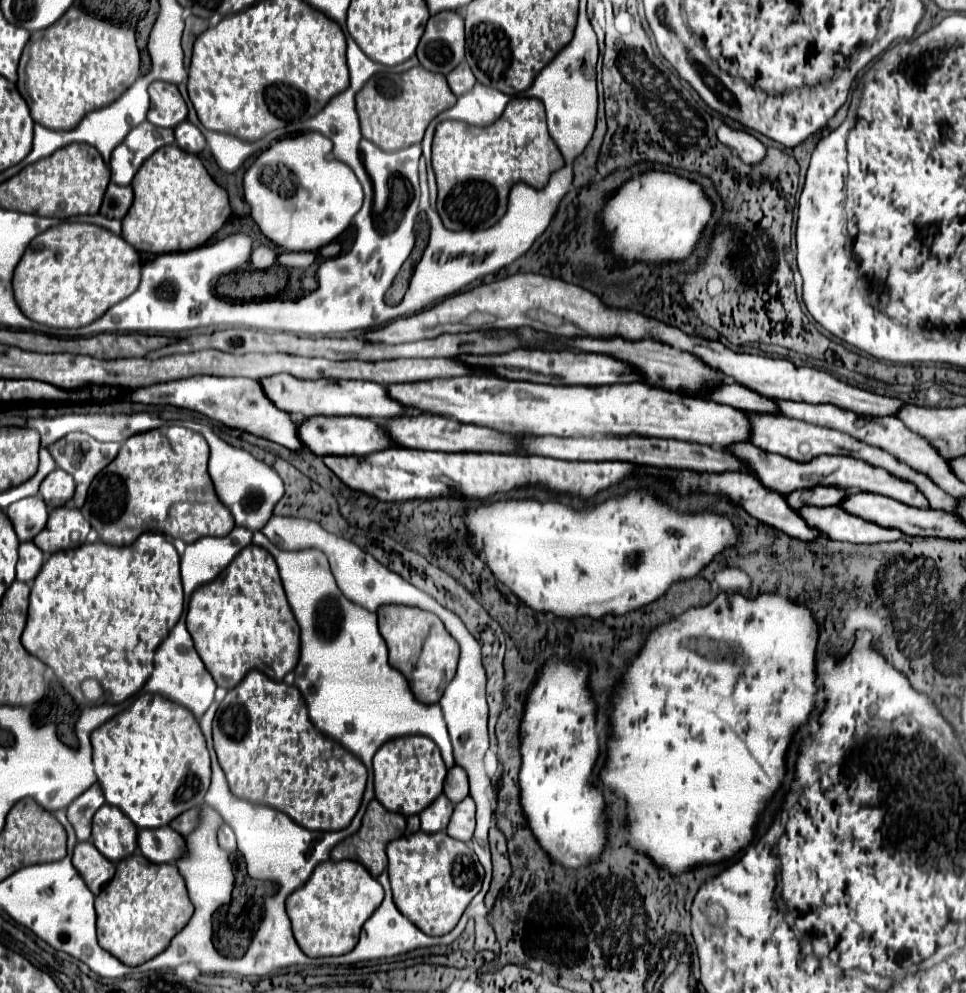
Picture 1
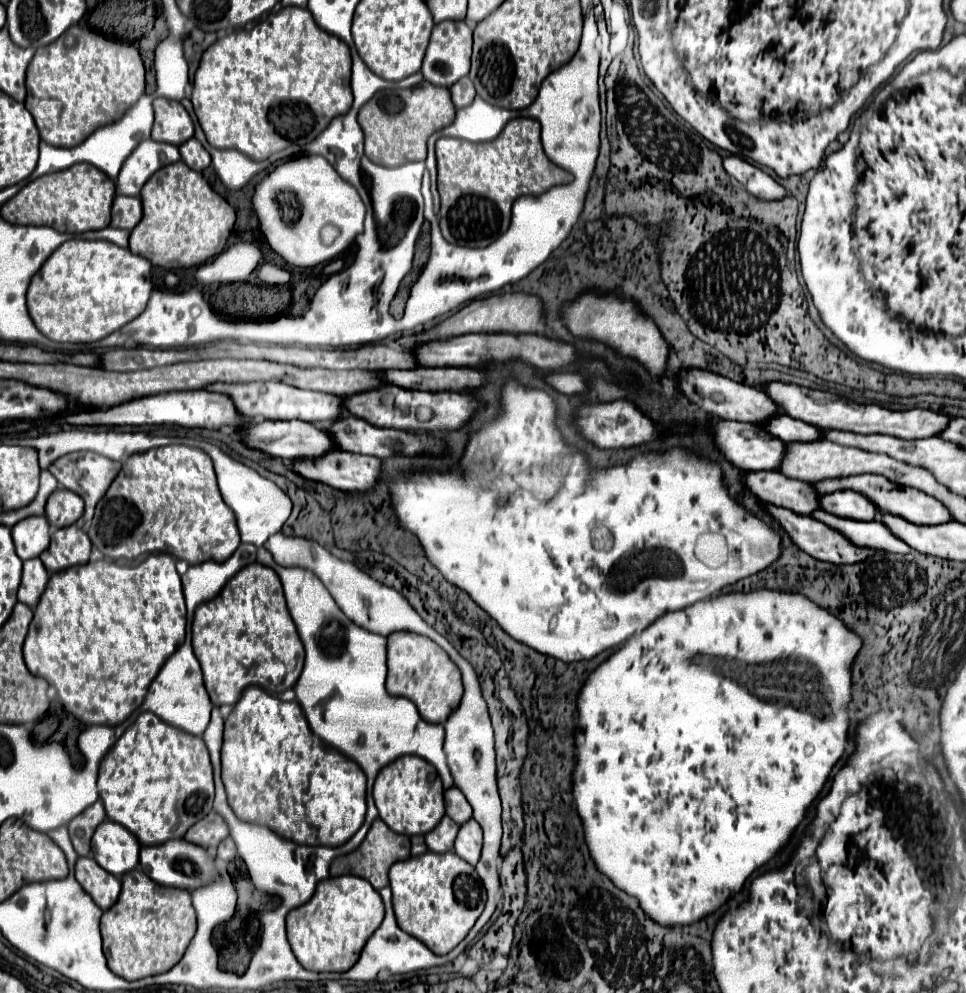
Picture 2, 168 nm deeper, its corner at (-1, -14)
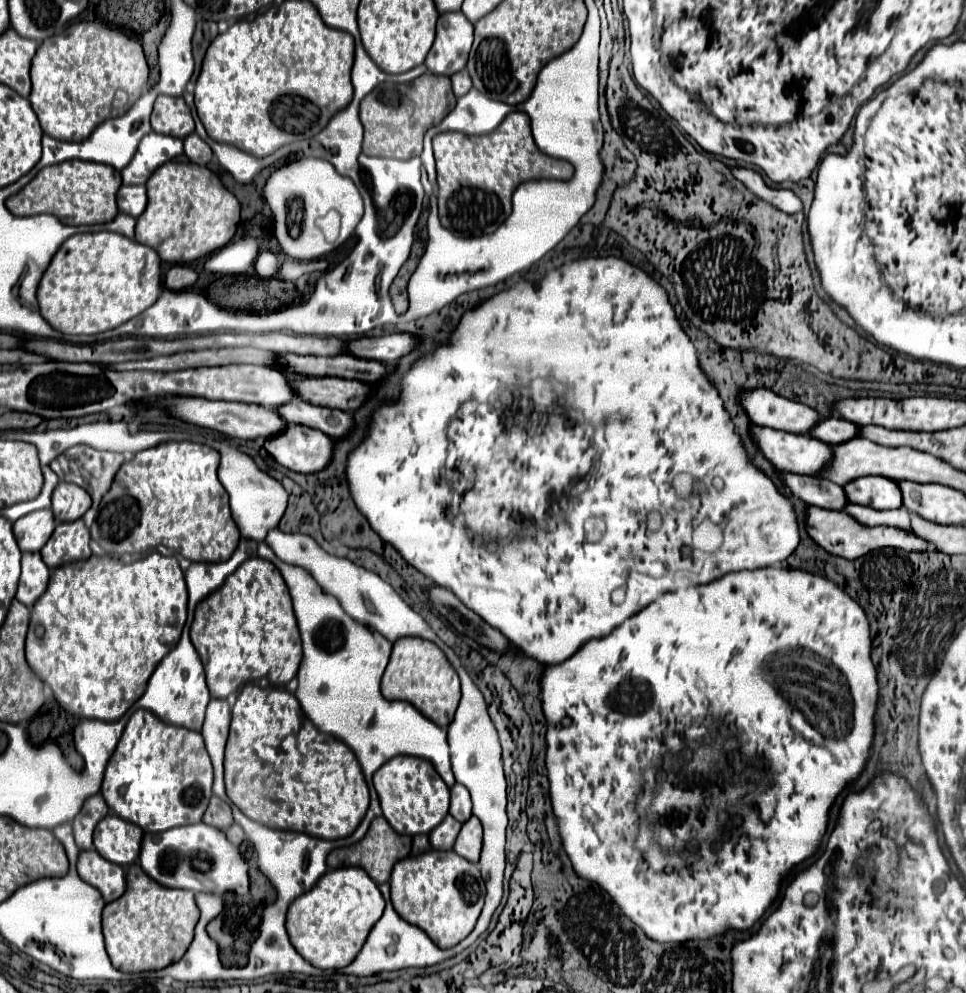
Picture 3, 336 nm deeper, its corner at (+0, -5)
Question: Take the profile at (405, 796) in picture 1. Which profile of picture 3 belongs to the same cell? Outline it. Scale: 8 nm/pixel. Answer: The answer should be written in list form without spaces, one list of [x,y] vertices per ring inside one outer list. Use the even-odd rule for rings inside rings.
[[[399,755],[381,765],[373,775],[373,785],[381,801],[385,819],[401,835],[429,833],[449,811],[449,787],[443,783],[435,767],[421,757]]]

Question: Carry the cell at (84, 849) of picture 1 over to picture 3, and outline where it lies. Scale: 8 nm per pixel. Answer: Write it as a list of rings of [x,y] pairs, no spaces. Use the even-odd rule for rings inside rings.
[[[95,849],[81,851],[77,861],[77,873],[83,881],[97,887],[105,899],[111,903],[125,893],[125,873],[119,865],[105,861]]]

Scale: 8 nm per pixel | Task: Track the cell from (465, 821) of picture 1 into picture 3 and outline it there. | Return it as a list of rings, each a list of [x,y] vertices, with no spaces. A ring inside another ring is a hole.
[[[473,815],[471,819],[467,819],[463,823],[463,827],[461,827],[459,835],[457,835],[457,841],[455,841],[455,847],[453,849],[461,857],[477,863],[479,861],[479,853],[481,853],[481,839],[483,839],[483,829],[481,829],[479,819]]]

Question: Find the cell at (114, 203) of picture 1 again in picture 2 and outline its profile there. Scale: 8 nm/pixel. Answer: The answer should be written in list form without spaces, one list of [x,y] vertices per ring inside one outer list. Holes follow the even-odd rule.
[[[116,196],[112,206],[112,226],[132,230],[142,220],[142,202],[132,196]]]

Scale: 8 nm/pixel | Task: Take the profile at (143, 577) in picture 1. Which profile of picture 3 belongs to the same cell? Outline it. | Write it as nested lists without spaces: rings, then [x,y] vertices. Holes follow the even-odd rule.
[[[151,553],[149,557],[145,559],[139,559],[139,561],[133,561],[133,563],[123,563],[121,559],[113,559],[109,555],[91,555],[89,559],[83,559],[83,561],[73,561],[73,563],[67,563],[67,565],[61,565],[53,571],[51,579],[49,579],[49,585],[47,585],[47,591],[37,599],[37,603],[33,605],[30,622],[29,633],[26,635],[25,642],[25,656],[27,663],[31,665],[33,673],[43,681],[47,683],[53,693],[55,693],[55,699],[59,701],[59,705],[77,715],[77,717],[87,717],[87,719],[101,719],[101,721],[115,721],[119,719],[143,693],[145,693],[145,687],[147,687],[147,681],[151,677],[151,673],[155,671],[157,663],[177,645],[179,641],[179,635],[183,631],[183,625],[185,625],[185,619],[187,619],[187,587],[185,587],[185,579],[183,579],[183,571],[179,567],[179,561],[175,555],[161,555],[161,553]]]

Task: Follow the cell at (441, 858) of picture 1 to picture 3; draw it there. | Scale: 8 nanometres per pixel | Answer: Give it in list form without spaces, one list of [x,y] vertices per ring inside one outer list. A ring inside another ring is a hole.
[[[429,849],[421,855],[401,859],[391,873],[391,901],[401,919],[421,927],[437,947],[449,949],[465,939],[483,909],[485,883],[479,867],[467,859],[461,859],[453,849],[435,851]]]

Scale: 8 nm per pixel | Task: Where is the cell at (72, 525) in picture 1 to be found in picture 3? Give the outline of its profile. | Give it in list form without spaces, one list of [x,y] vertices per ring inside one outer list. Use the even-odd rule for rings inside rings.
[[[81,519],[59,523],[51,539],[41,549],[41,557],[49,569],[55,569],[71,561],[87,559],[89,555],[89,529]]]

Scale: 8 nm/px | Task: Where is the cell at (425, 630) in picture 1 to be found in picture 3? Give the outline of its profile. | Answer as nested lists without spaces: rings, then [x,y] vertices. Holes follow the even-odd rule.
[[[401,637],[393,643],[389,665],[383,673],[381,693],[385,699],[401,699],[415,705],[427,719],[447,727],[455,715],[461,699],[459,675],[445,657],[445,653],[431,641],[421,637]]]

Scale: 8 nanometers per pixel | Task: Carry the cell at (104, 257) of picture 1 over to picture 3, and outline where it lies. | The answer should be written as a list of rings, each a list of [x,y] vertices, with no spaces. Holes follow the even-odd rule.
[[[77,233],[59,247],[39,281],[39,311],[63,335],[95,335],[115,329],[143,313],[159,297],[159,263],[155,249],[119,233]]]

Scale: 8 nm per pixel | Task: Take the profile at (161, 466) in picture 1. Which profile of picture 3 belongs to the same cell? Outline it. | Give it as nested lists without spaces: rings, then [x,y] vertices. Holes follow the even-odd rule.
[[[167,441],[167,443],[161,443],[159,447],[151,447],[151,449],[145,449],[145,451],[139,451],[133,455],[131,461],[125,461],[123,467],[117,471],[115,479],[113,479],[113,485],[111,489],[107,491],[107,495],[103,495],[101,499],[101,507],[99,507],[99,515],[97,519],[93,521],[91,525],[91,539],[97,541],[105,553],[117,553],[117,555],[125,555],[125,553],[143,553],[151,547],[157,547],[157,545],[165,545],[177,553],[181,553],[183,557],[187,557],[189,561],[227,561],[235,547],[237,547],[237,541],[239,541],[239,529],[231,517],[231,511],[229,511],[229,499],[227,499],[227,493],[223,489],[223,485],[219,483],[217,479],[217,467],[219,467],[219,453],[207,445],[199,445],[199,443],[191,443],[191,441]]]

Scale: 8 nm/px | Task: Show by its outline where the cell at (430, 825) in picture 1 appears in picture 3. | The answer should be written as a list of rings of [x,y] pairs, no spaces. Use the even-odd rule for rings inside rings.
[[[447,815],[431,833],[429,833],[429,841],[431,847],[439,849],[439,851],[447,851],[453,849],[453,843],[457,839],[457,833],[461,829],[461,823],[457,819],[453,819],[451,815]]]

